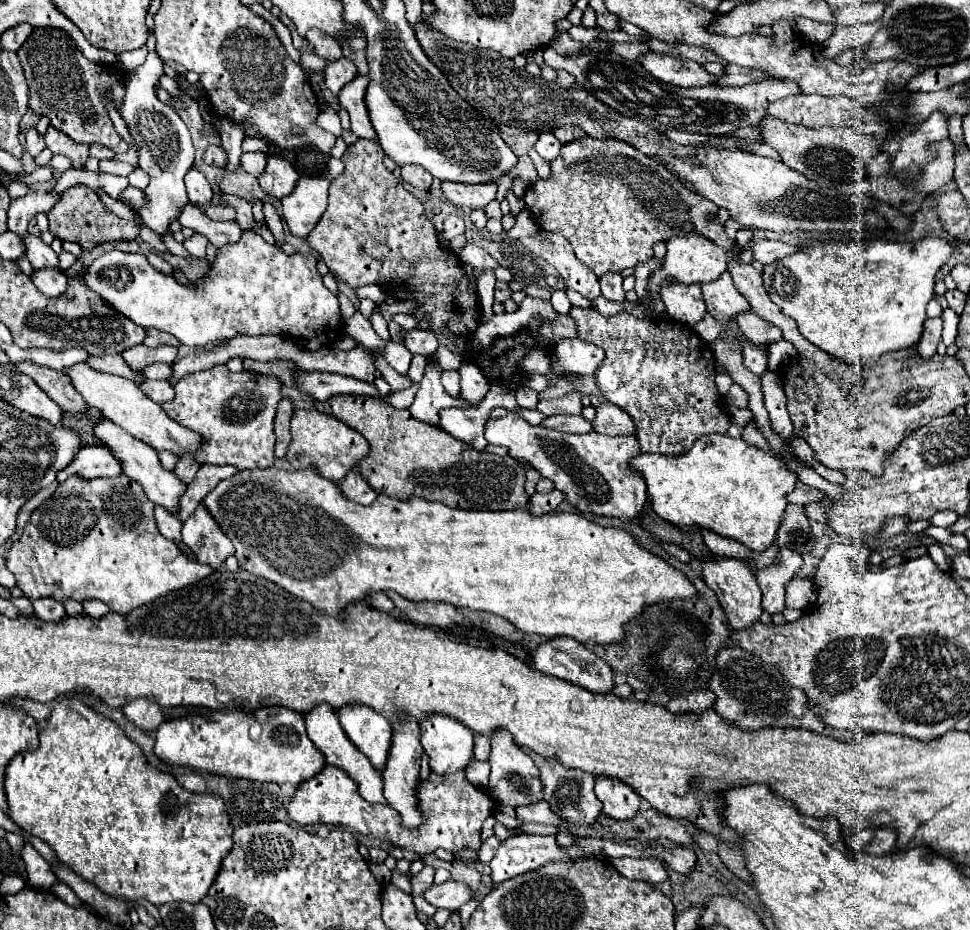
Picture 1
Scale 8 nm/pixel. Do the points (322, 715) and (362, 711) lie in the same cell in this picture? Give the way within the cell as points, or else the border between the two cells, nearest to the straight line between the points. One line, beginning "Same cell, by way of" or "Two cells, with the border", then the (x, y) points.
Two cells, with the border (337, 711), (340, 726), (348, 740), (366, 756), (367, 761), (371, 763), (374, 770), (377, 773), (381, 773)

